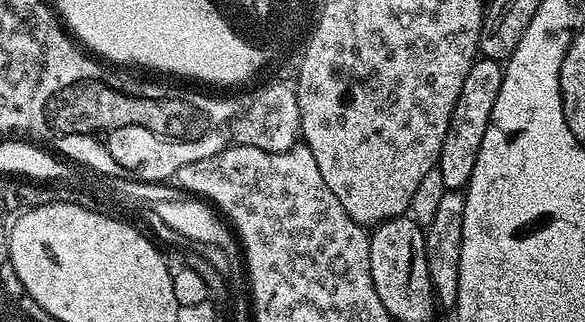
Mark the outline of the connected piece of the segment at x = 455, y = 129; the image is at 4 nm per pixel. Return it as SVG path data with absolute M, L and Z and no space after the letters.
M489 57L474 61L467 79L463 79L463 91L455 99L455 111L451 111L451 123L447 123L447 135L443 135L443 151L437 160L439 175L443 175L446 190L461 191L468 186L471 171L475 171L475 159L479 159L479 147L483 147L483 134L491 123L491 111L495 111L499 99L499 87L505 81L503 65Z

